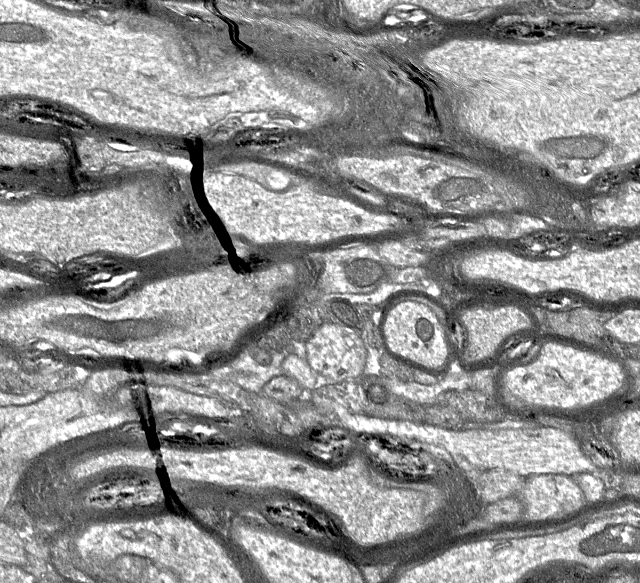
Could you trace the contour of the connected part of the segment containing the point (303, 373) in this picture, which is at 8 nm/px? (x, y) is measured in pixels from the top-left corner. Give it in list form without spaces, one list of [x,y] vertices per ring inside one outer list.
[[[292,344],[292,353],[285,355],[280,361],[280,375],[295,379],[305,393],[328,385],[328,379],[313,372],[307,362],[297,355],[297,350]]]

